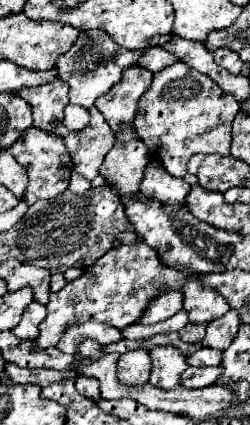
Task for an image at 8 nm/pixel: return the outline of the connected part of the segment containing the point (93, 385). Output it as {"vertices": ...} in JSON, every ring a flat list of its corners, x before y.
{"vertices":[[77,377,77,391,91,401,101,401,101,391,99,391,97,379,93,377]]}

